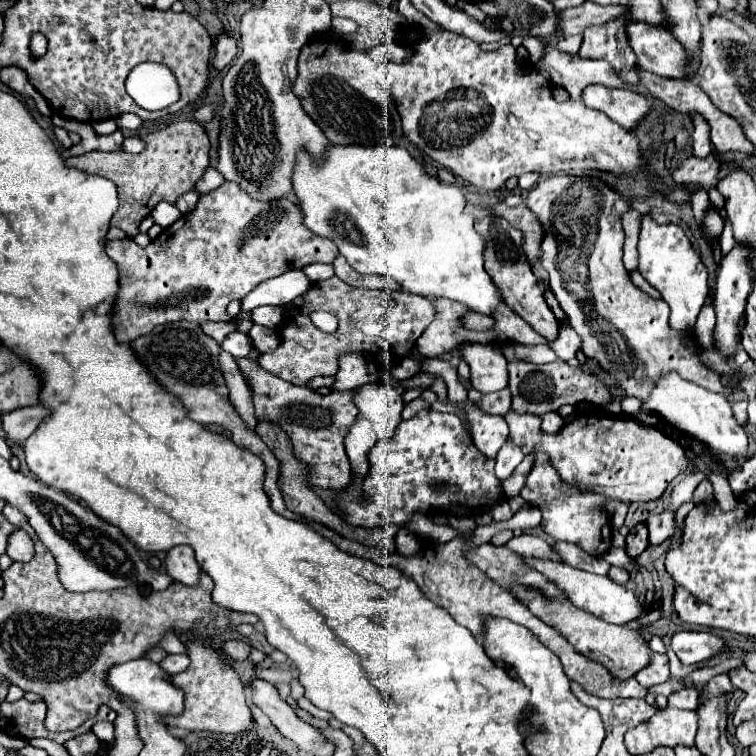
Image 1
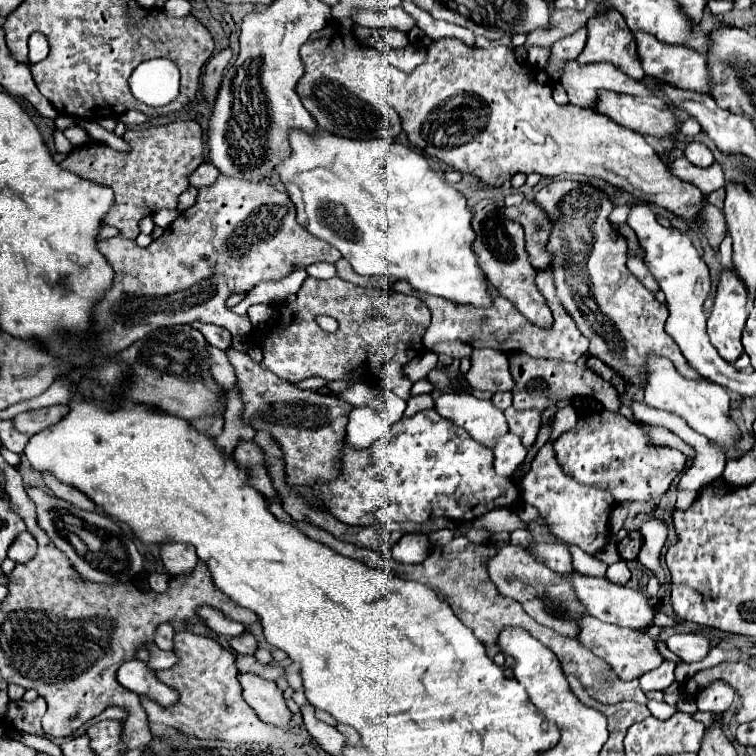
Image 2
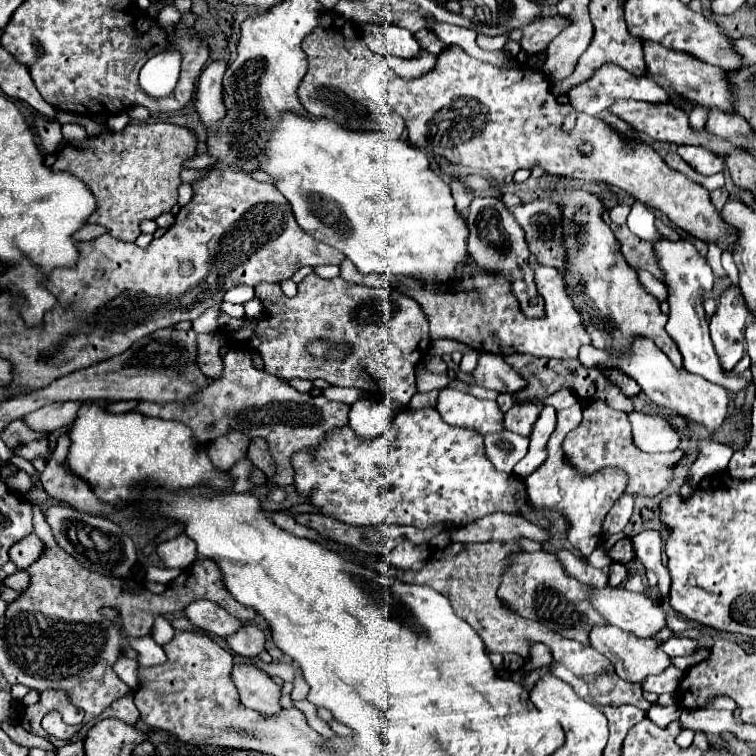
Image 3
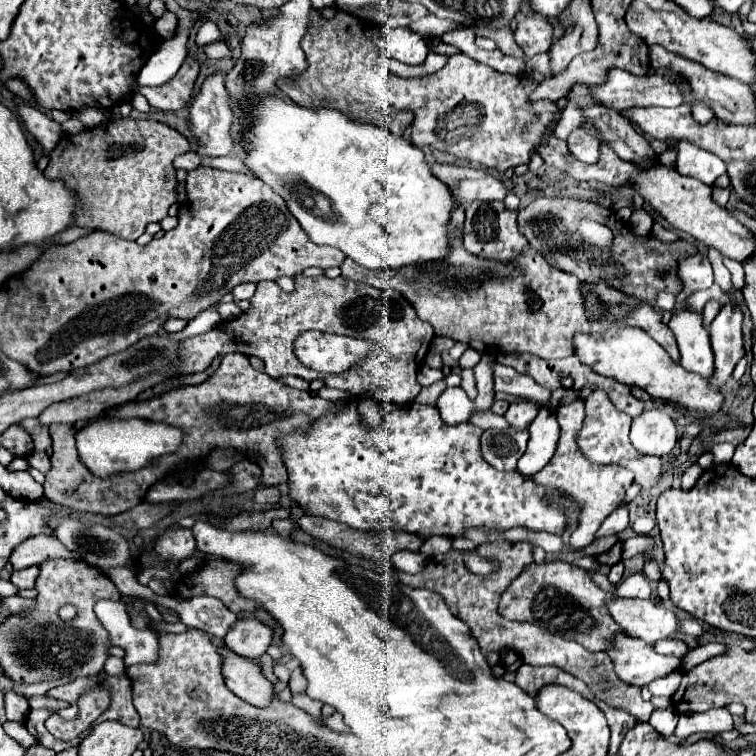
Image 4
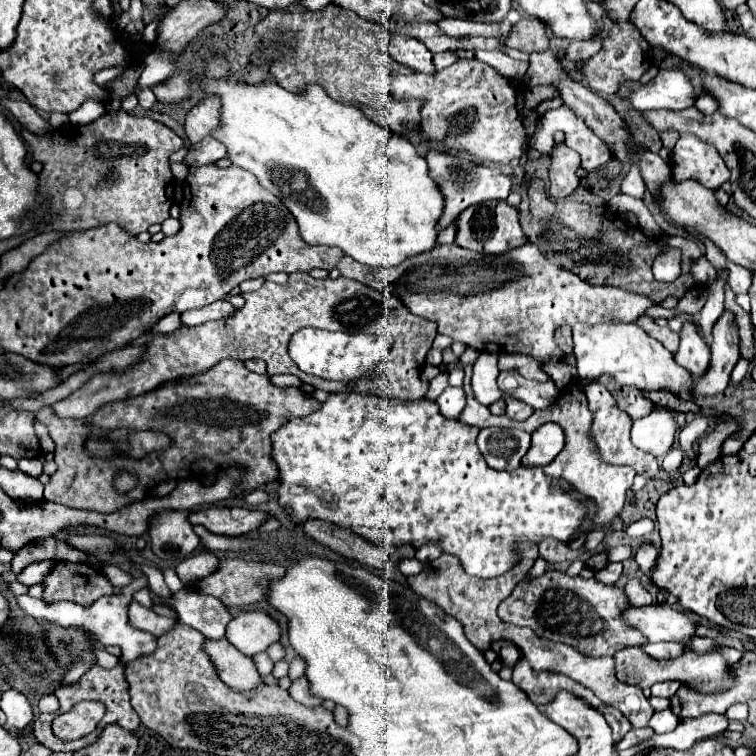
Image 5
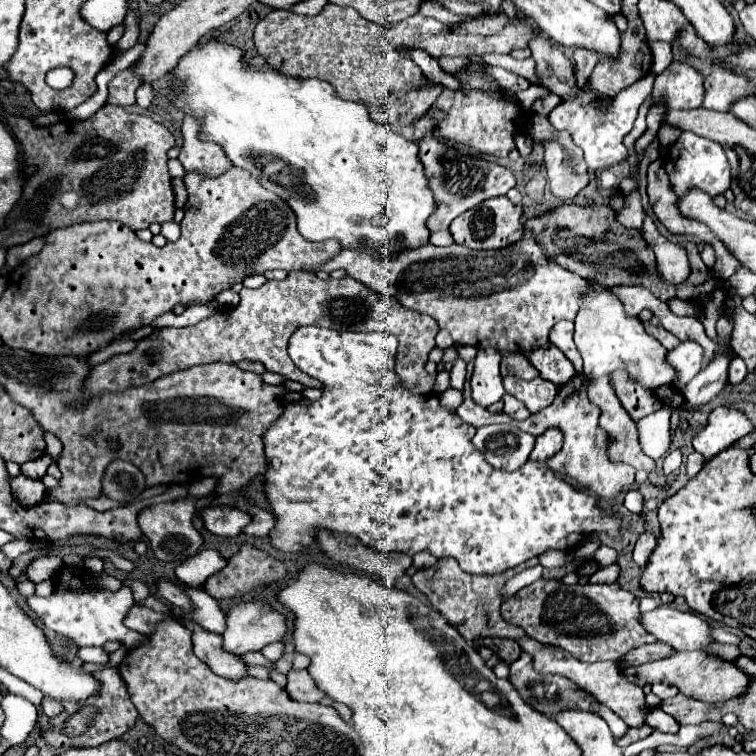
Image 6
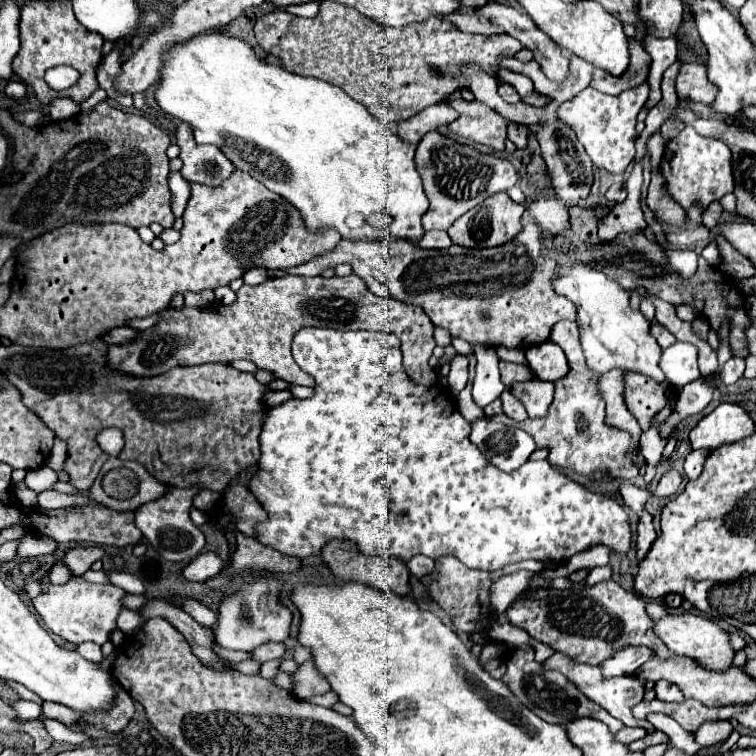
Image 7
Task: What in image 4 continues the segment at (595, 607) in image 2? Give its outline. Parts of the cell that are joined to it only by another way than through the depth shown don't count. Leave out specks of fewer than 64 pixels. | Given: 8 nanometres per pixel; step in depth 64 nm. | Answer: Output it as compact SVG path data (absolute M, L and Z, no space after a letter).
M616 598L606 602L606 608L630 636L642 638L648 644L656 644L680 628L680 620L674 610L654 604L652 600Z

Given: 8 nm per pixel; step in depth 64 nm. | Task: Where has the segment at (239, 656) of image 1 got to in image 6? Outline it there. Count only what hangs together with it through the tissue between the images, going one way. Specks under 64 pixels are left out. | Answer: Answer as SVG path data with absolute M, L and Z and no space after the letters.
M244 600L234 604L226 612L226 630L222 634L222 646L224 650L232 654L244 654L244 652L256 652L262 650L266 644L282 640L286 634L286 616L274 610L270 604L262 604L256 600Z

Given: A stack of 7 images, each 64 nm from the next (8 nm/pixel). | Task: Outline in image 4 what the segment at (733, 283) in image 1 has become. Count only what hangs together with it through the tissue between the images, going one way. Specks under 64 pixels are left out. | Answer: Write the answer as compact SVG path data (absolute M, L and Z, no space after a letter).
M722 306L720 314L710 324L710 342L714 352L714 376L710 384L720 390L732 376L734 366L746 354L742 340L742 310L740 306Z

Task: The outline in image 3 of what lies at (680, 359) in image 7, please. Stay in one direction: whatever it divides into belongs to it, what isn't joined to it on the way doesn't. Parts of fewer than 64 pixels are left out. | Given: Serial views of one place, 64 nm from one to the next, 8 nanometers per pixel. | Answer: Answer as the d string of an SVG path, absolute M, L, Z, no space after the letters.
M638 200L632 204L632 212L630 212L626 224L638 238L654 242L658 264L666 272L666 286L668 286L668 294L670 294L668 296L670 318L668 318L668 324L666 324L666 332L678 344L678 350L684 358L684 368L692 374L698 374L698 376L714 382L714 384L720 384L720 386L724 386L726 390L732 390L732 392L746 388L748 382L744 378L734 376L732 372L724 372L720 368L718 356L714 352L714 346L712 346L712 340L710 340L710 334L708 334L708 320L706 320L706 314L704 314L704 308L702 308L702 296L704 296L704 292L712 290L714 276L712 276L712 268L706 262L706 258L702 258L698 254L698 250L688 240L680 240L680 242L660 240L660 236L654 228L652 210Z

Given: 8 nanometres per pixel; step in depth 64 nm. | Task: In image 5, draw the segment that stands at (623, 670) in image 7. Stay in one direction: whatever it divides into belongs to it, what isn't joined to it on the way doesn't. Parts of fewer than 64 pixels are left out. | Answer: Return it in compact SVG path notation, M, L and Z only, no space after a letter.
M656 642L656 644L646 644L644 654L648 654L650 658L662 660L662 658L674 658L678 654L682 654L682 646L678 646L676 642Z

